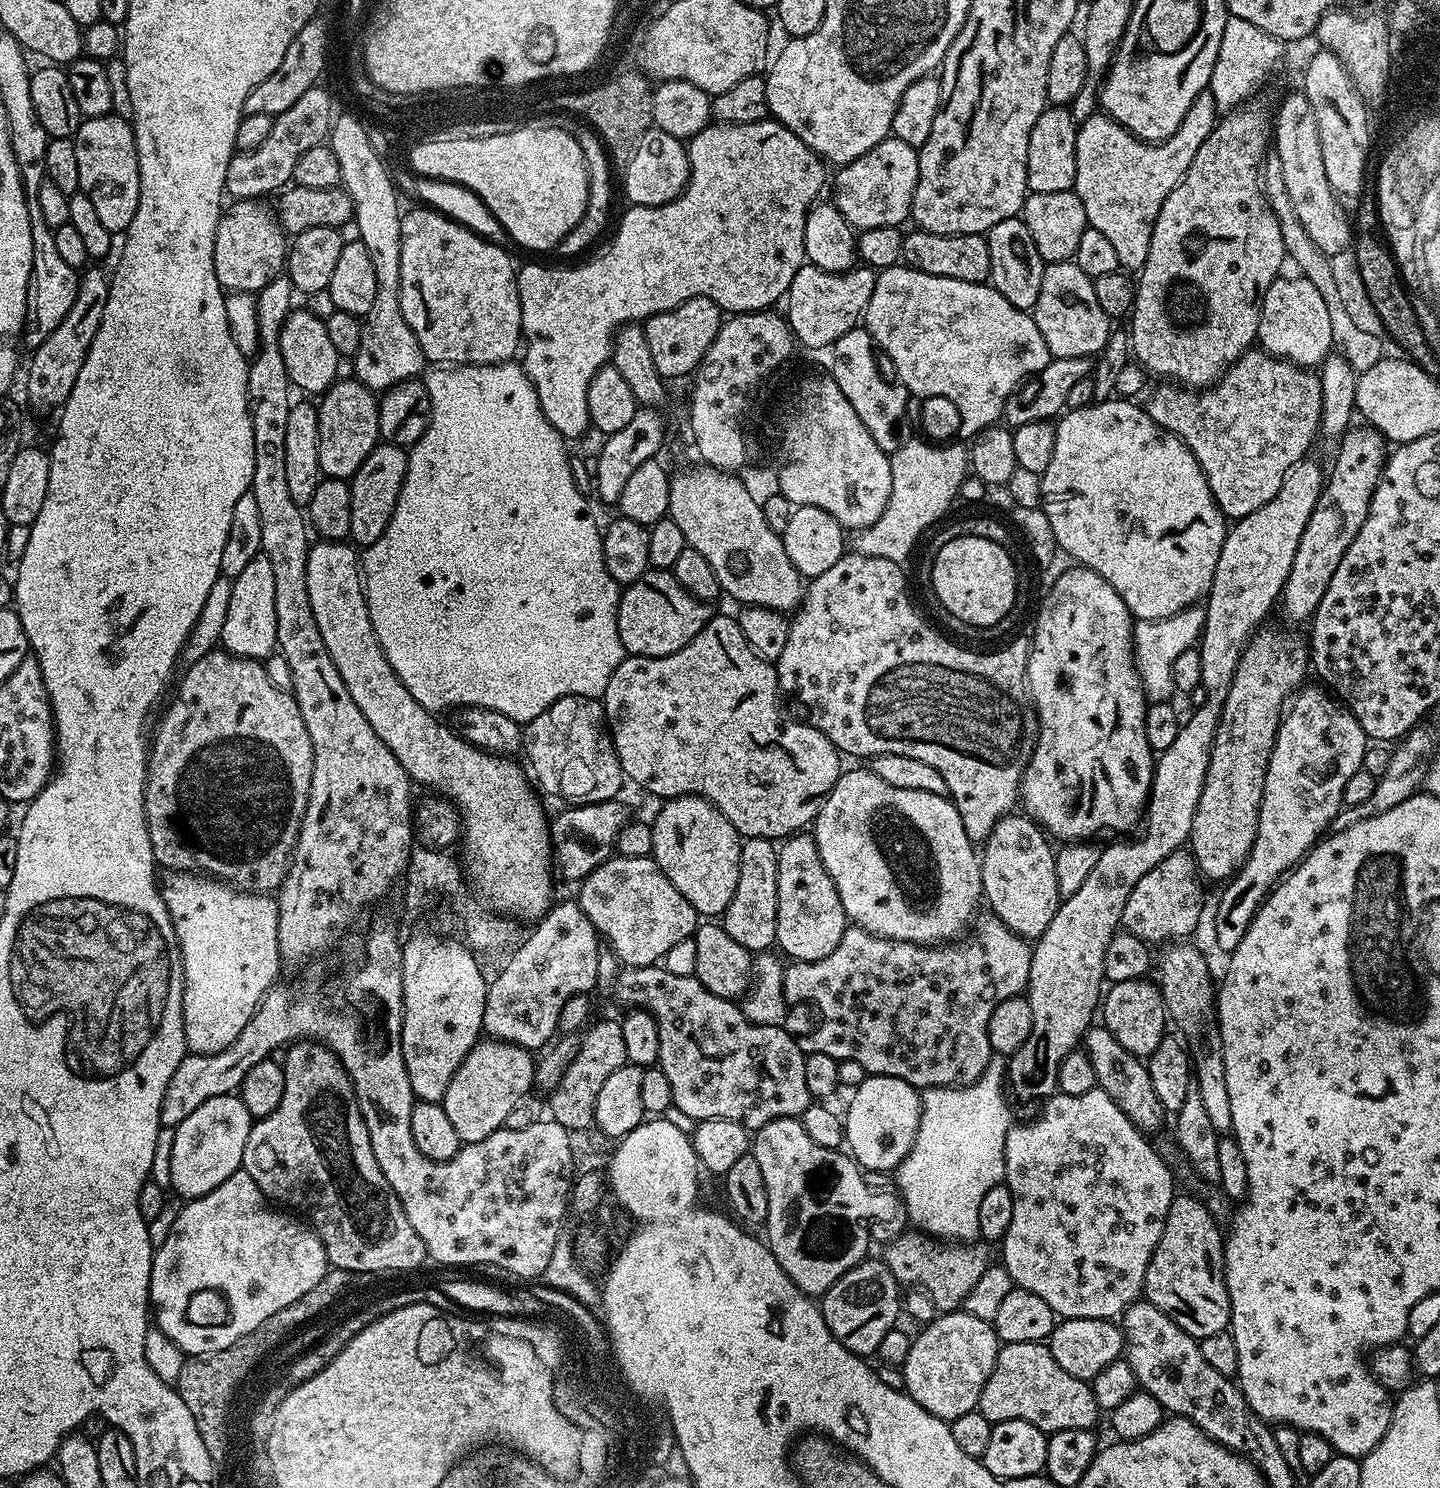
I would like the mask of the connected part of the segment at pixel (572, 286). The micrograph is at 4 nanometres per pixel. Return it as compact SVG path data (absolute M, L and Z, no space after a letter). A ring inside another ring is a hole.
M765 118L753 124L713 123L687 141L686 147L689 174L688 185L684 188L684 193L677 200L659 204L657 208L641 204L629 207L627 209L629 212L621 218L620 225L616 228L616 237L613 238L612 245L601 256L596 256L589 264L580 264L577 268L547 268L544 264L528 264L524 269L521 267L517 271L516 285L522 306L522 340L524 343L522 367L538 394L542 414L546 414L550 426L554 426L554 430L558 430L560 435L565 438L580 436L584 431L589 431L590 421L586 406L588 387L594 374L598 374L598 370L609 363L612 341L624 325L646 321L654 314L662 314L690 298L699 296L710 298L728 314L763 312L771 309L775 305L772 304L775 300L783 301L787 297L790 282L794 282L794 274L798 274L800 267L806 263L804 254L806 216L808 209L817 203L819 196L816 195L824 188L826 164L814 150L810 150L810 146L806 146L806 142L802 142L802 138L798 138L790 130L786 130L786 126L782 126L777 120Z

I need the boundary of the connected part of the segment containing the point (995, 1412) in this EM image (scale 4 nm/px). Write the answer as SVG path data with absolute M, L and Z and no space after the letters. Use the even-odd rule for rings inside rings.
M1014 1342L1001 1347L998 1358L994 1362L994 1370L980 1395L978 1410L992 1424L1007 1420L1021 1420L1038 1426L1046 1434L1079 1428L1095 1429L1096 1419L1102 1416L1102 1410L1092 1393L1091 1383L1074 1378L1074 1374L1066 1374L1066 1370L1058 1366L1054 1354L1050 1354L1048 1345L1044 1342Z

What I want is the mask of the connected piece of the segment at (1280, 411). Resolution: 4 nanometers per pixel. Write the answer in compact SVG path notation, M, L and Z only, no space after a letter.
M1249 350L1244 355L1239 356L1233 364L1230 365L1227 372L1216 381L1215 384L1200 390L1185 390L1183 387L1177 386L1172 382L1161 383L1161 388L1149 398L1146 403L1146 411L1150 418L1154 418L1154 422L1158 426L1167 428L1173 432L1175 436L1179 436L1184 441L1194 458L1200 464L1200 468L1204 471L1206 482L1212 491L1212 497L1216 500L1221 512L1225 517L1231 518L1233 521L1241 520L1246 514L1250 514L1254 510L1258 510L1258 506L1266 506L1266 502L1270 502L1270 498L1274 498L1274 494L1278 494L1278 490L1282 486L1282 482L1286 478L1286 474L1299 460L1305 459L1309 455L1308 447L1312 444L1312 439L1317 439L1320 430L1320 415L1322 414L1322 386L1320 385L1319 375L1315 371L1302 368L1294 364L1288 363L1286 360L1279 360L1277 356L1269 356L1263 350Z

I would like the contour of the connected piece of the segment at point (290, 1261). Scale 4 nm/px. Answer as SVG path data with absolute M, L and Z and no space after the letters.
M243 1170L230 1174L230 1178L226 1178L226 1182L222 1182L222 1186L210 1190L210 1194L187 1201L181 1207L178 1219L174 1221L174 1226L170 1229L170 1235L167 1236L166 1242L159 1244L152 1254L148 1298L151 1311L154 1313L155 1327L159 1328L162 1334L166 1334L166 1338L170 1338L170 1342L174 1342L189 1357L209 1356L218 1350L226 1350L226 1346L234 1346L234 1342L238 1342L246 1334L258 1330L258 1326L262 1326L262 1322L266 1322L266 1318L270 1318L270 1314L278 1314L278 1310L290 1306L290 1302L298 1302L298 1298L302 1298L302 1294L306 1294L306 1290L318 1286L318 1282L322 1282L322 1278L330 1271L324 1244L320 1240L320 1235L303 1219L295 1220L292 1216L295 1215L284 1210L277 1210L273 1201L269 1200L258 1186L258 1182L254 1182L254 1178L250 1178L250 1174Z

